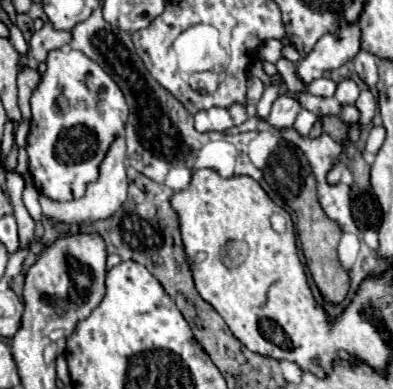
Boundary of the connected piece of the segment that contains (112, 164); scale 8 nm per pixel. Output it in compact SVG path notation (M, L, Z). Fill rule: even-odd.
M116 136L110 144L110 150L106 152L104 160L100 162L100 176L96 182L88 184L86 196L72 202L54 202L50 198L40 196L42 212L50 220L60 220L64 224L80 224L84 220L104 220L110 218L126 200L128 194L128 180L126 180L126 168L124 168L124 156L126 156L126 140L124 136Z

